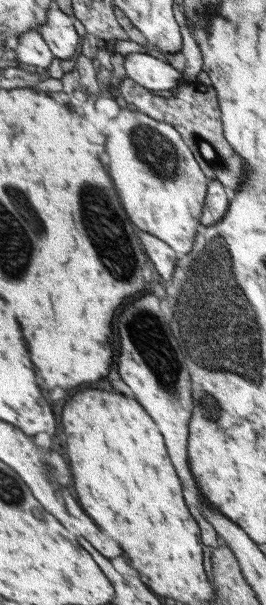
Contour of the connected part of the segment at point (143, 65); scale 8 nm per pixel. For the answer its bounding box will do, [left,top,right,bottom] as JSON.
[127,51,182,91]

